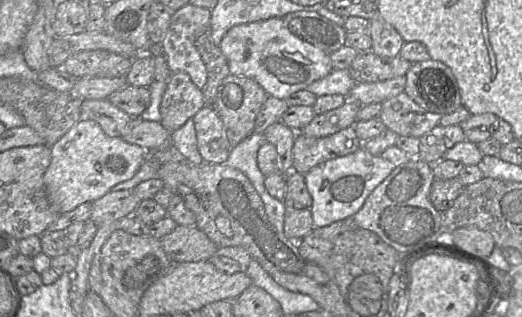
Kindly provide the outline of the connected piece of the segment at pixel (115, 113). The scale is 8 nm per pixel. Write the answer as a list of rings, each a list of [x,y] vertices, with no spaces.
[[[84,99],[80,105],[80,119],[92,120],[100,125],[109,137],[120,137],[132,128],[135,120],[108,100]]]

